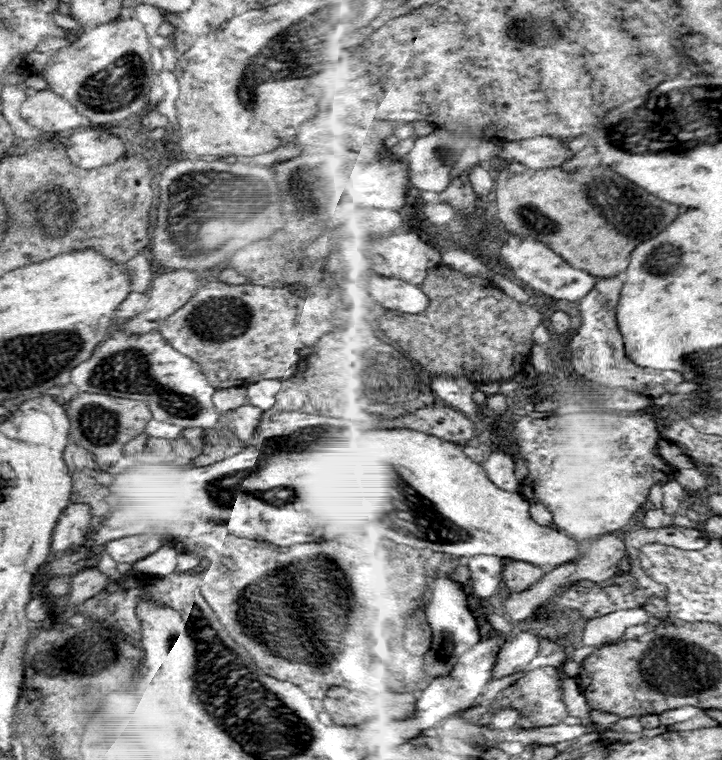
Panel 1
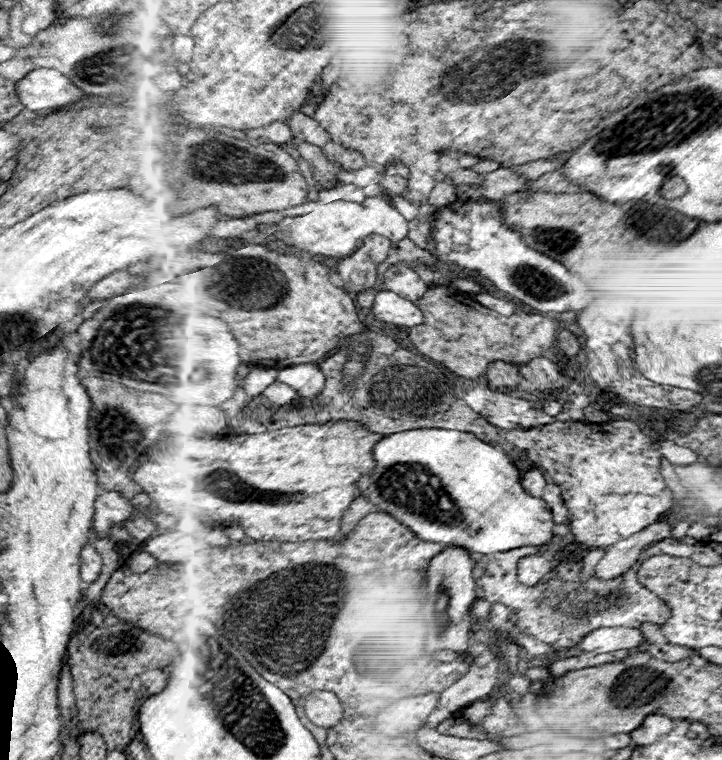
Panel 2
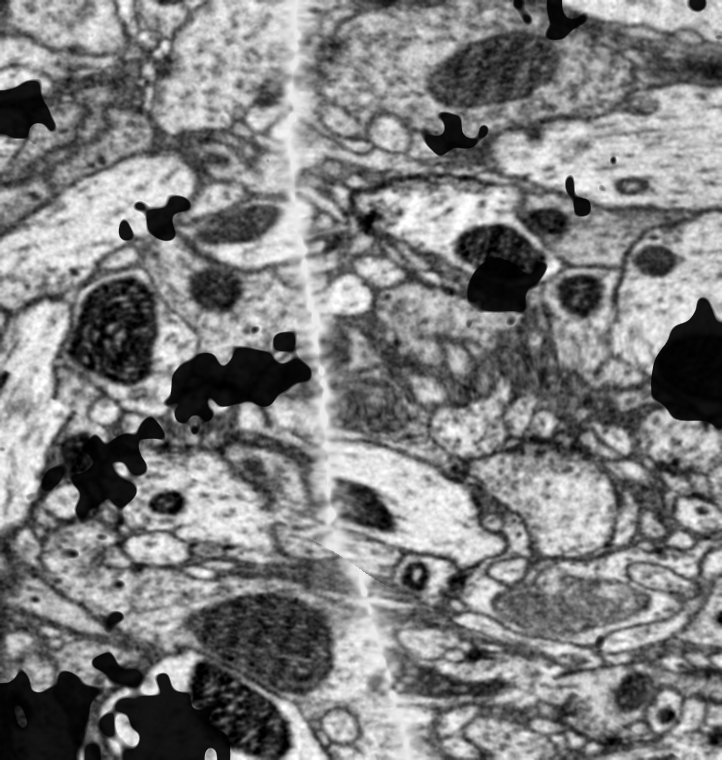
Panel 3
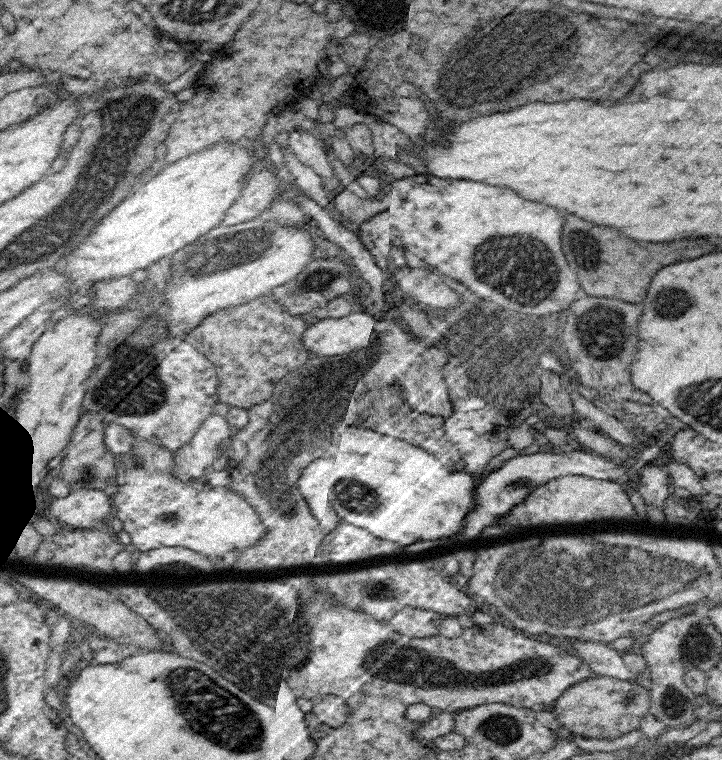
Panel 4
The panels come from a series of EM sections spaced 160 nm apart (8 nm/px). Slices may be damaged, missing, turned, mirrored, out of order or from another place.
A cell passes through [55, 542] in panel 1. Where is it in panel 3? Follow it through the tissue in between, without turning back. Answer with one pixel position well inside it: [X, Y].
[69, 502]

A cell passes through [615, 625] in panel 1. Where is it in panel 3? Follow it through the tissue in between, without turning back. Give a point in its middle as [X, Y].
[629, 639]

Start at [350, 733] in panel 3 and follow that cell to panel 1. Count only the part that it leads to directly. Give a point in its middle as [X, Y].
[345, 707]

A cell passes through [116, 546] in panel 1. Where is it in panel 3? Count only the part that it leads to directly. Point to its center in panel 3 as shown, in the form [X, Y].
[157, 550]

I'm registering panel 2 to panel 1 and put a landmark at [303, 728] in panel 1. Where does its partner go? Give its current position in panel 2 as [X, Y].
[289, 727]

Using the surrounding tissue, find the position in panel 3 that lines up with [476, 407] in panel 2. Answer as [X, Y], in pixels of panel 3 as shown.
[438, 430]

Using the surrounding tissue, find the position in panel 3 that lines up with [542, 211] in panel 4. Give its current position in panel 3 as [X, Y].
[518, 198]

